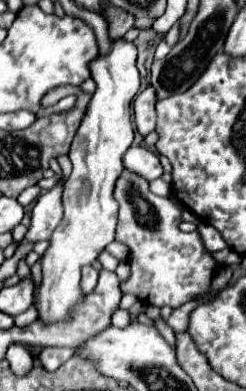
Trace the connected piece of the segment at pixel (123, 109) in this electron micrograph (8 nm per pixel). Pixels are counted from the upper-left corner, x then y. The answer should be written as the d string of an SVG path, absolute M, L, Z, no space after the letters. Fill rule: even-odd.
M119 38L111 44L107 56L97 56L95 64L91 64L91 78L97 82L97 90L71 144L69 158L73 172L63 186L63 218L51 236L51 246L41 258L43 282L37 296L37 310L43 322L51 324L69 318L69 310L83 298L79 288L81 268L93 264L99 252L115 240L119 204L113 198L113 188L123 172L123 154L133 142L131 100L139 90L135 60L135 44Z

